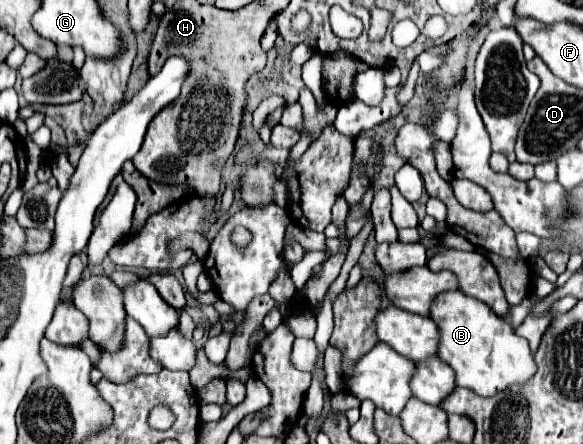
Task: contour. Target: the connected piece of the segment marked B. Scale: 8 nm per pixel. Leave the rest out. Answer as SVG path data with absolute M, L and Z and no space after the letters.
M444 291L434 297L430 317L438 325L438 357L456 373L456 385L468 387L482 397L490 397L508 385L528 381L536 371L532 351L524 337L518 337L510 325L488 305L464 295L462 291Z

